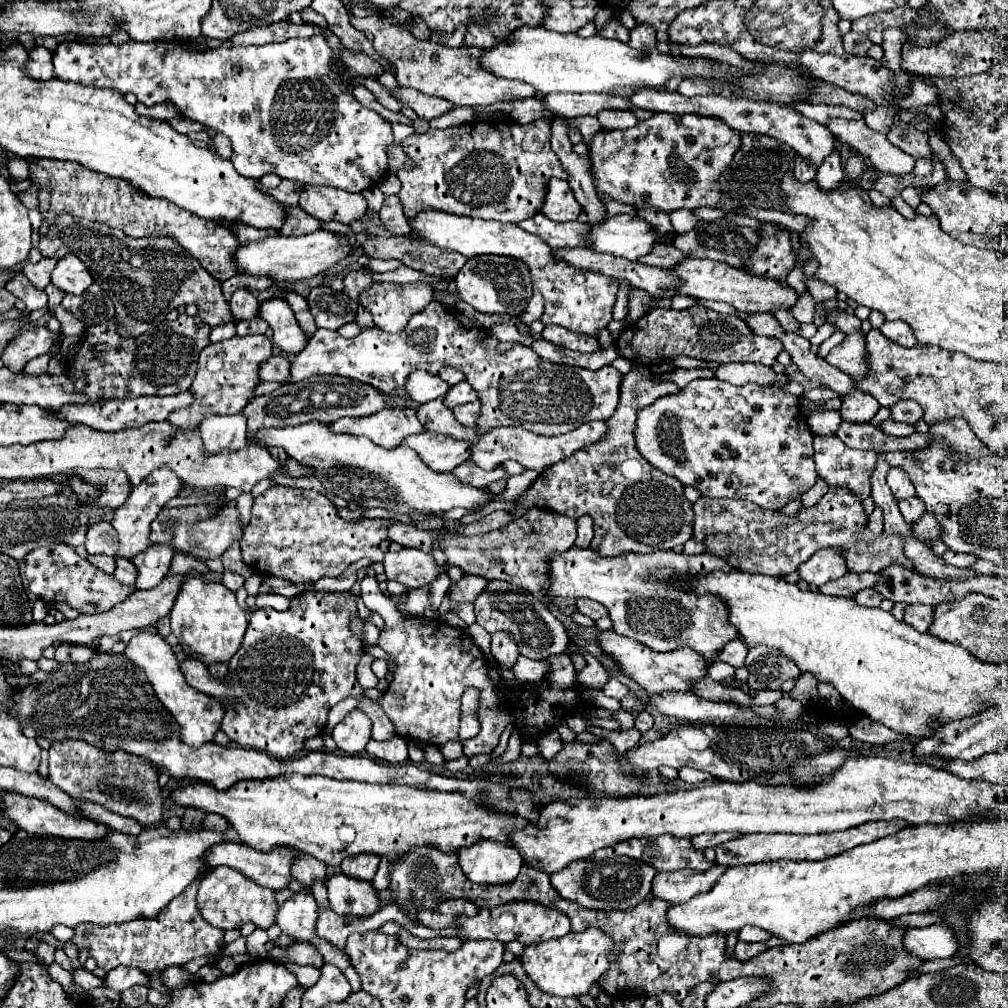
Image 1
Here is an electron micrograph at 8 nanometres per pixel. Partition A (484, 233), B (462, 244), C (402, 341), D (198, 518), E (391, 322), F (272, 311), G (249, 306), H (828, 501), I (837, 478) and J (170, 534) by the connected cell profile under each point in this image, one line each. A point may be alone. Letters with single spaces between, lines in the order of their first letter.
A B
C
D J
E
F
G
H
I

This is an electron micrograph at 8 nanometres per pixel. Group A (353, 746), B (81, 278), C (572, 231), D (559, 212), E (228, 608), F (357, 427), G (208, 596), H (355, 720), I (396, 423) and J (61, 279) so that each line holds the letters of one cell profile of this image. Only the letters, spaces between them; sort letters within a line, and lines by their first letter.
A H
B J
C
D
E G
F I

